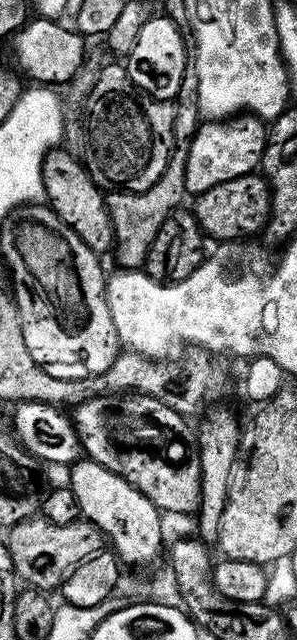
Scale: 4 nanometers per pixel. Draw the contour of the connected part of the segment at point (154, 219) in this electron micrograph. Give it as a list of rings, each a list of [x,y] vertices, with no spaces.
[[[175,146],[169,165],[157,181],[133,191],[115,190],[111,194],[114,196],[109,196],[108,210],[114,238],[112,255],[118,258],[119,264],[117,266],[119,268],[138,269],[145,264],[152,241],[171,218],[170,210],[187,194],[185,187],[185,169],[187,166],[187,148]]]

